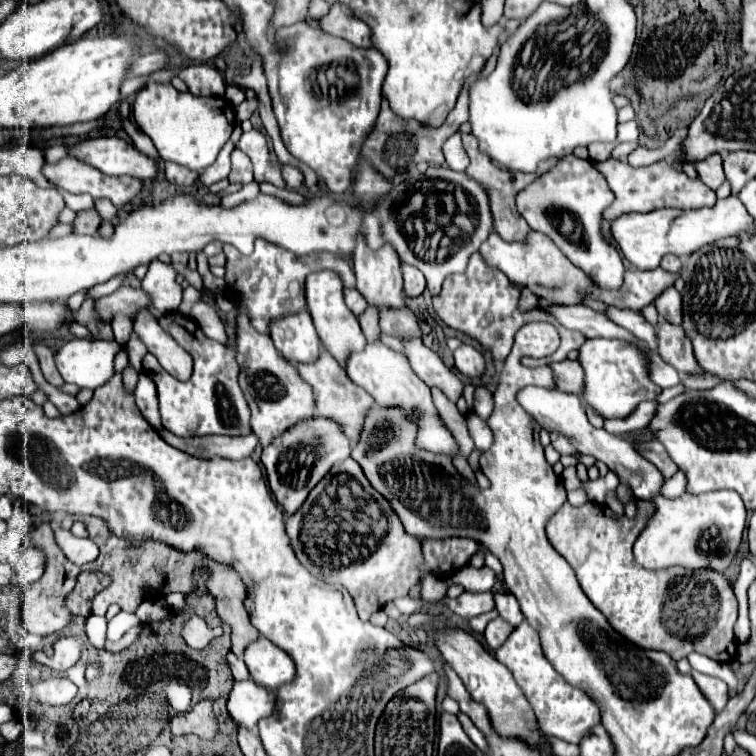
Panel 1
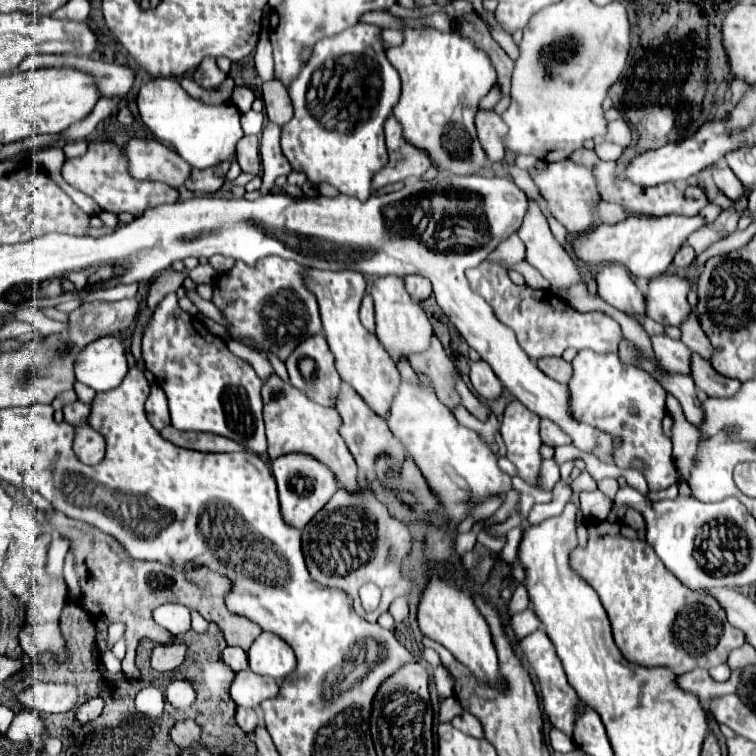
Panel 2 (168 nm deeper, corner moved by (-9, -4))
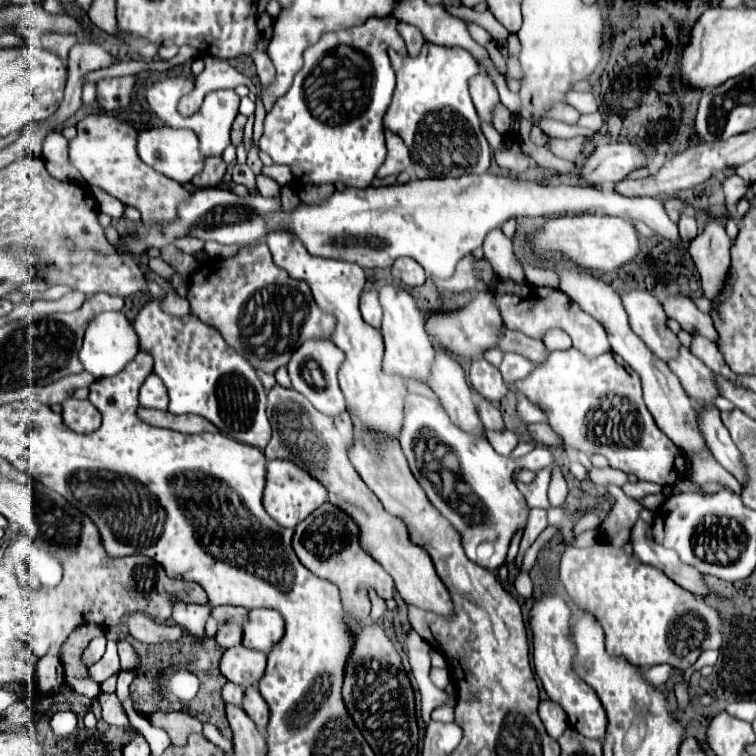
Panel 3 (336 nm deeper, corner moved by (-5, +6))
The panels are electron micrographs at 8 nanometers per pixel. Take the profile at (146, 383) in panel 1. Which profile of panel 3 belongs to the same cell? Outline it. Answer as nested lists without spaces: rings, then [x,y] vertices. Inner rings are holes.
[[[151,373],[145,383],[141,385],[139,391],[139,403],[141,407],[149,407],[149,409],[167,409],[167,389],[163,385],[163,381],[159,381],[159,377],[155,377],[155,373]]]

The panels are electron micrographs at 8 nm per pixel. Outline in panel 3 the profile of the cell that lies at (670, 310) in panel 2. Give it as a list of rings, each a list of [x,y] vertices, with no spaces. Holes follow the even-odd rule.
[[[669,297],[663,303],[663,309],[667,313],[669,319],[675,319],[681,323],[681,327],[691,333],[691,335],[701,335],[707,337],[709,341],[717,343],[717,331],[715,325],[711,321],[711,317],[707,313],[701,313],[695,303],[687,297]]]

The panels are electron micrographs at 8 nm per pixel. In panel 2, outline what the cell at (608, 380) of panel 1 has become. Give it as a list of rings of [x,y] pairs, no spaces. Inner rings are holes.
[[[579,351],[577,357],[573,359],[573,377],[569,381],[569,391],[571,391],[571,411],[579,421],[591,423],[595,429],[607,431],[611,437],[621,439],[621,447],[615,451],[615,465],[621,469],[627,469],[635,457],[643,459],[647,465],[645,479],[649,483],[649,491],[659,491],[667,489],[677,481],[677,469],[675,461],[671,455],[671,439],[663,435],[661,431],[661,419],[665,417],[665,389],[645,371],[637,369],[635,365],[623,363],[619,353],[611,355],[599,355],[595,351]]]

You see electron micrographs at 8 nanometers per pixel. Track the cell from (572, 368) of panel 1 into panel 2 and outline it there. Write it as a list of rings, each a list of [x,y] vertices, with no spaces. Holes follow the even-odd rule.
[[[545,357],[545,359],[539,359],[537,365],[545,371],[547,377],[559,381],[559,383],[569,383],[571,381],[571,363],[567,363],[565,359],[555,359],[555,357]]]

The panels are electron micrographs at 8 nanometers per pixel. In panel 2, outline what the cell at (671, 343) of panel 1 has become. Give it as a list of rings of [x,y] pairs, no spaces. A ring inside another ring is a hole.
[[[691,353],[691,377],[697,389],[705,391],[709,397],[729,397],[741,387],[741,381],[723,377],[707,359],[699,357],[699,353]]]

